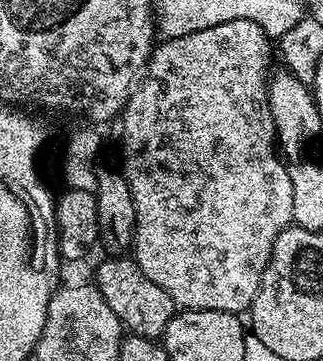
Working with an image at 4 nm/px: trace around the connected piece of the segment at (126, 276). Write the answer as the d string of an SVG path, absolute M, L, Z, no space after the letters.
M110 255L94 269L93 284L104 295L104 303L116 311L123 326L135 337L161 338L162 333L173 319L176 306L172 295L164 291L164 287L156 287L144 271L140 271L138 264L130 255Z

